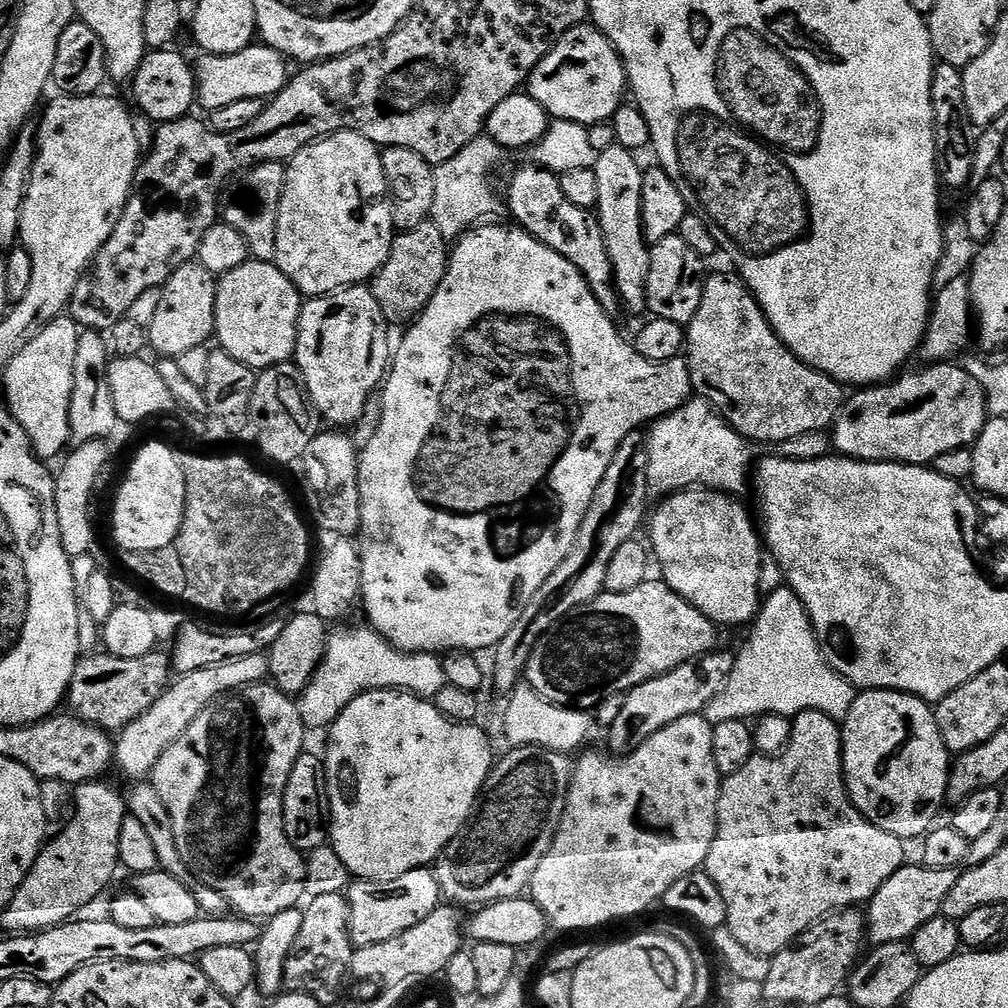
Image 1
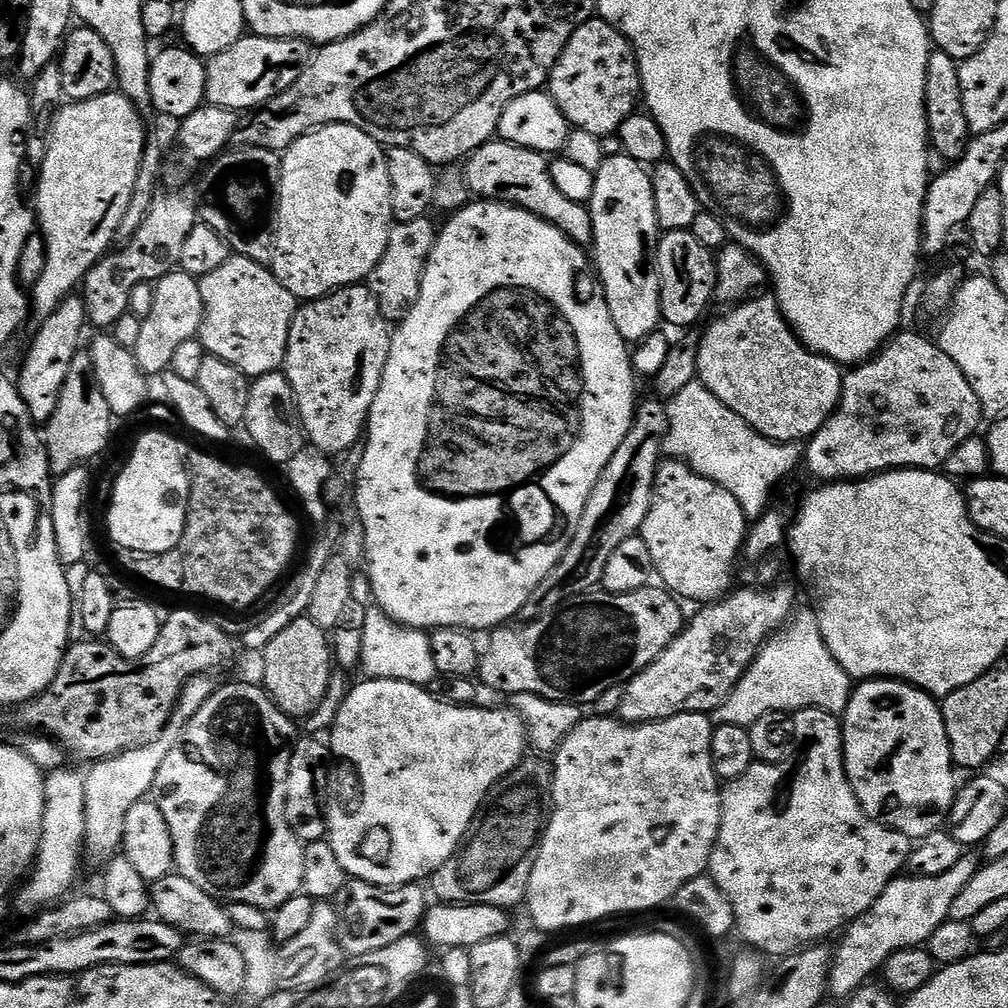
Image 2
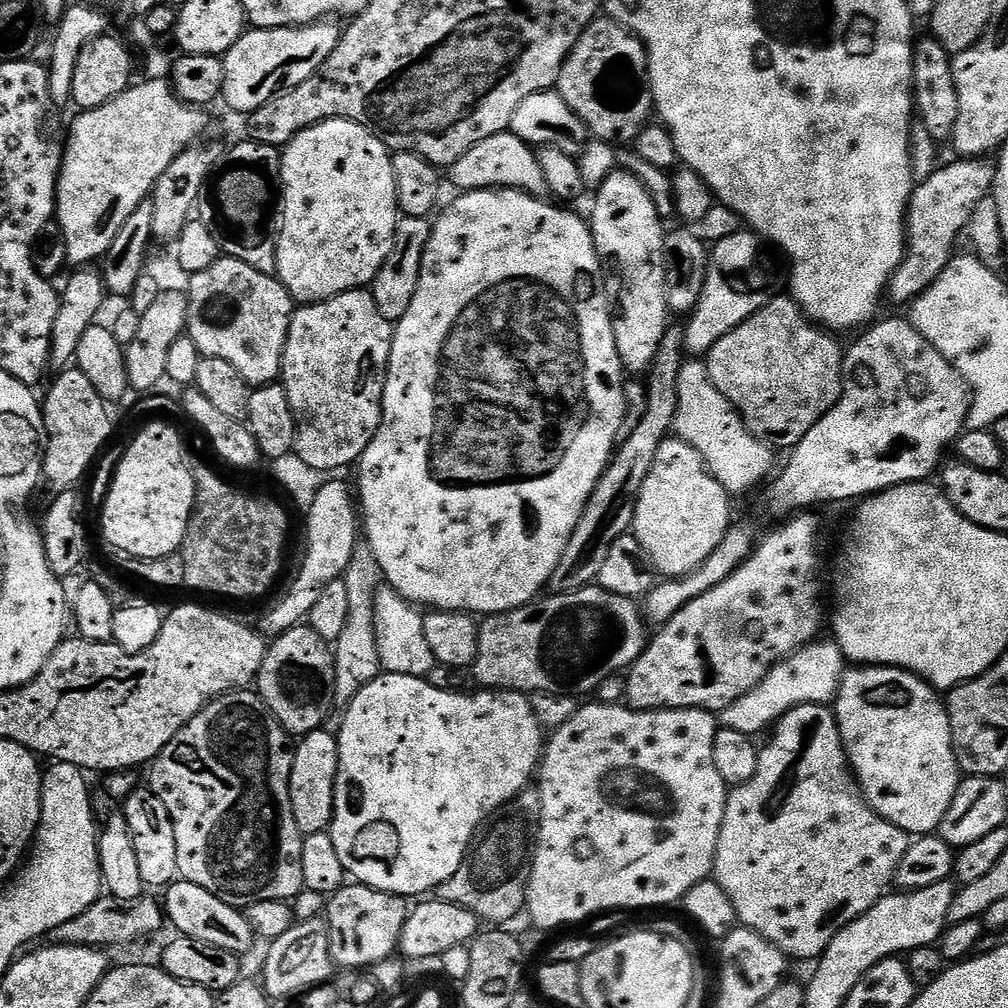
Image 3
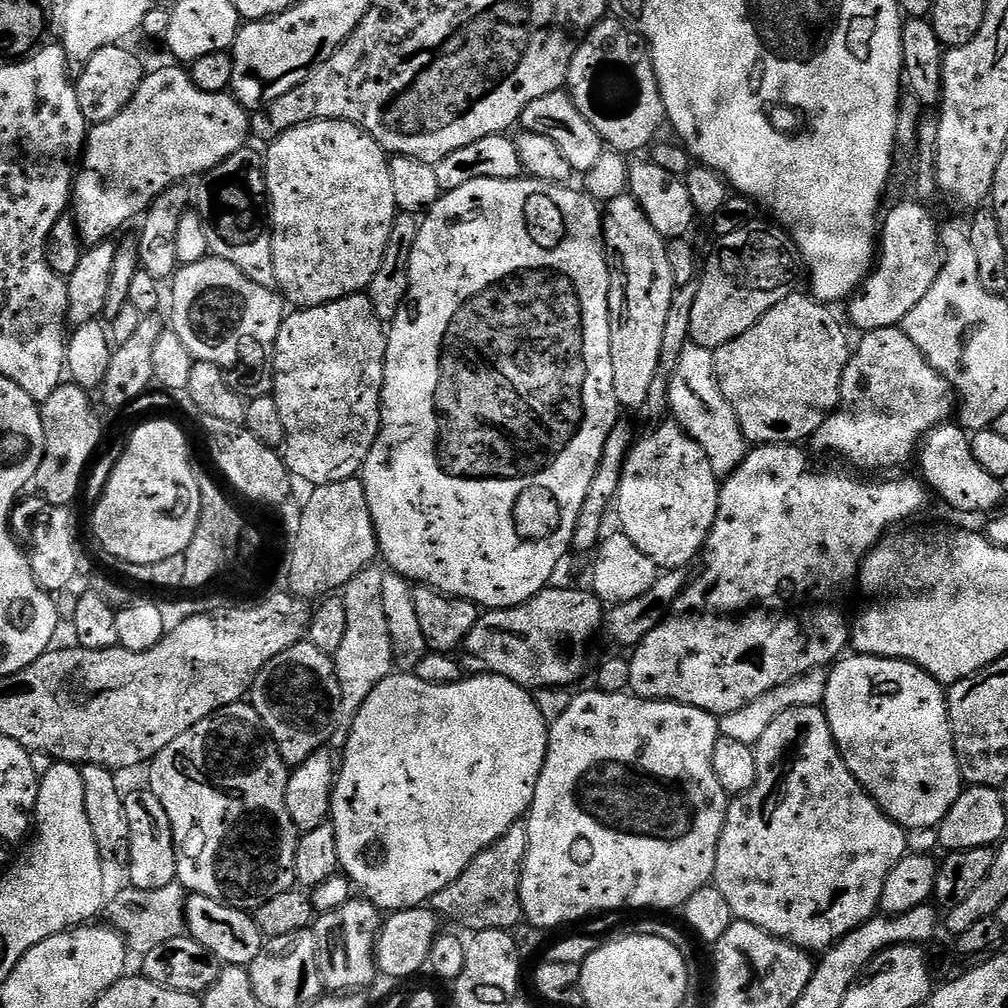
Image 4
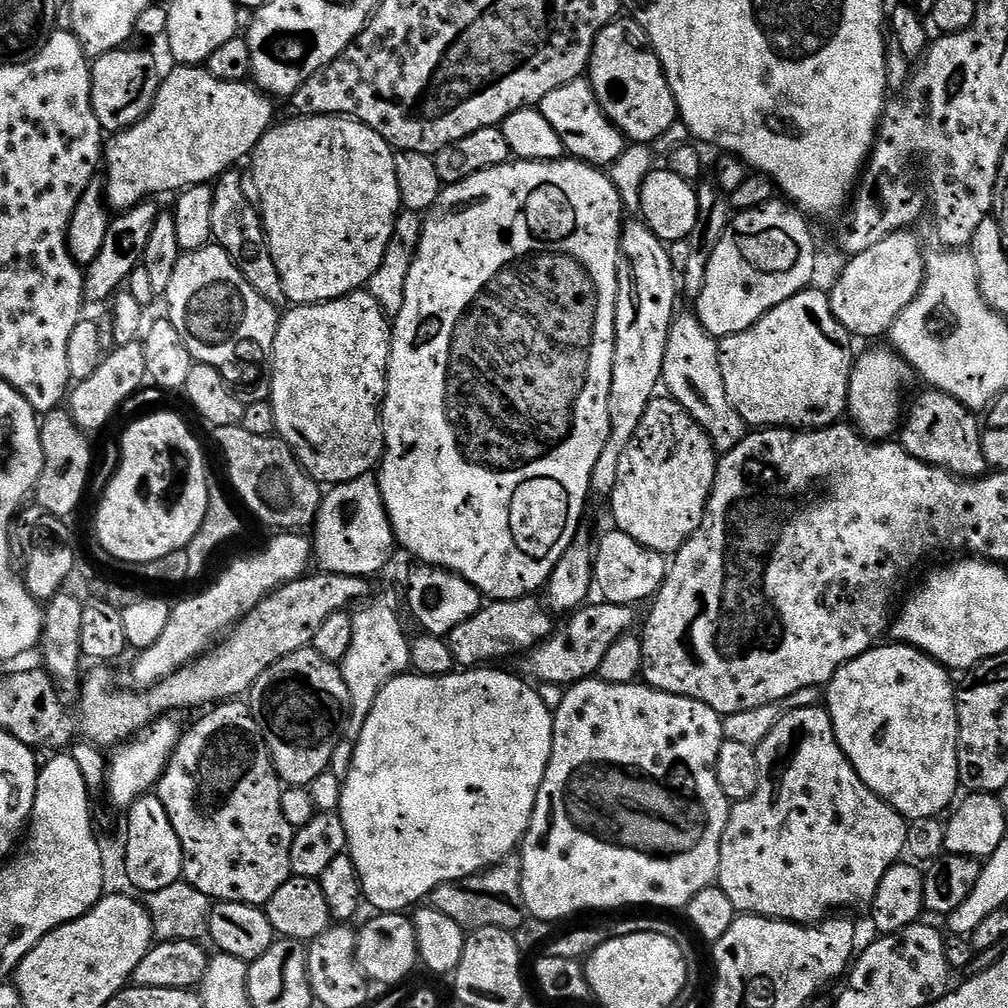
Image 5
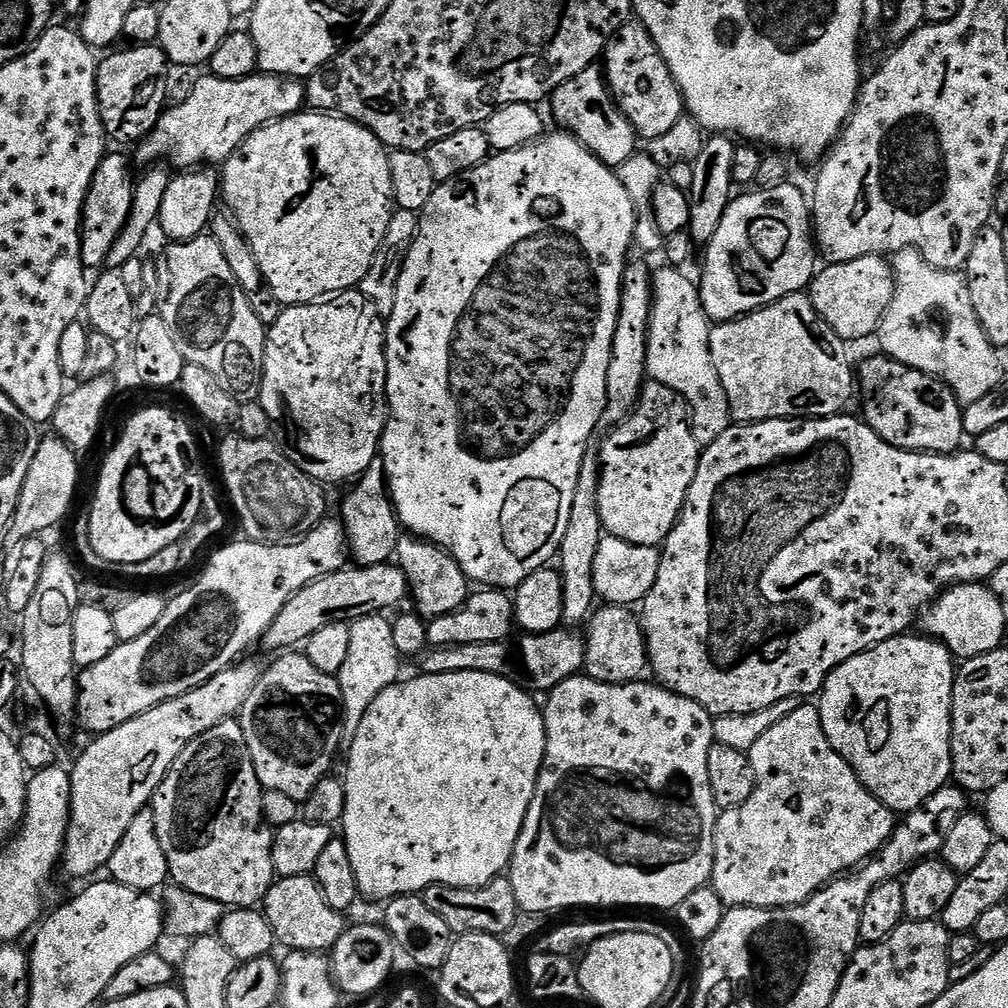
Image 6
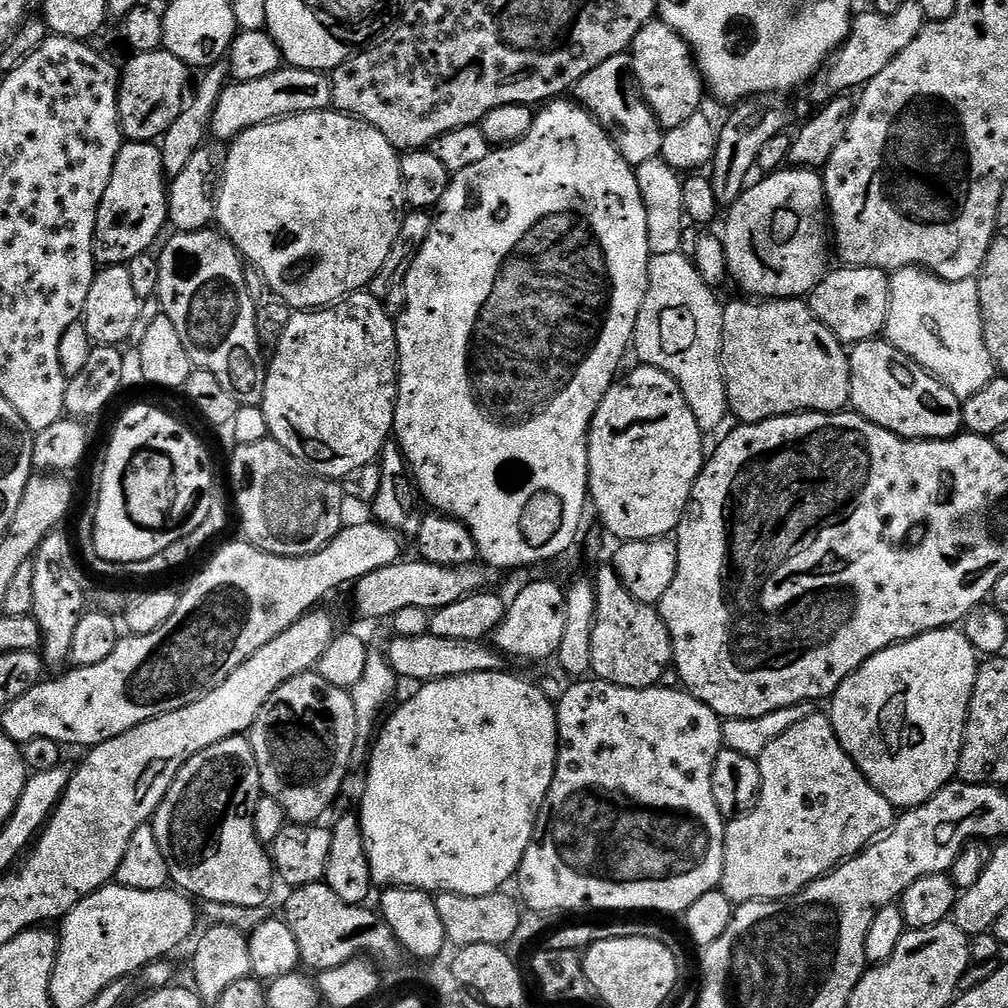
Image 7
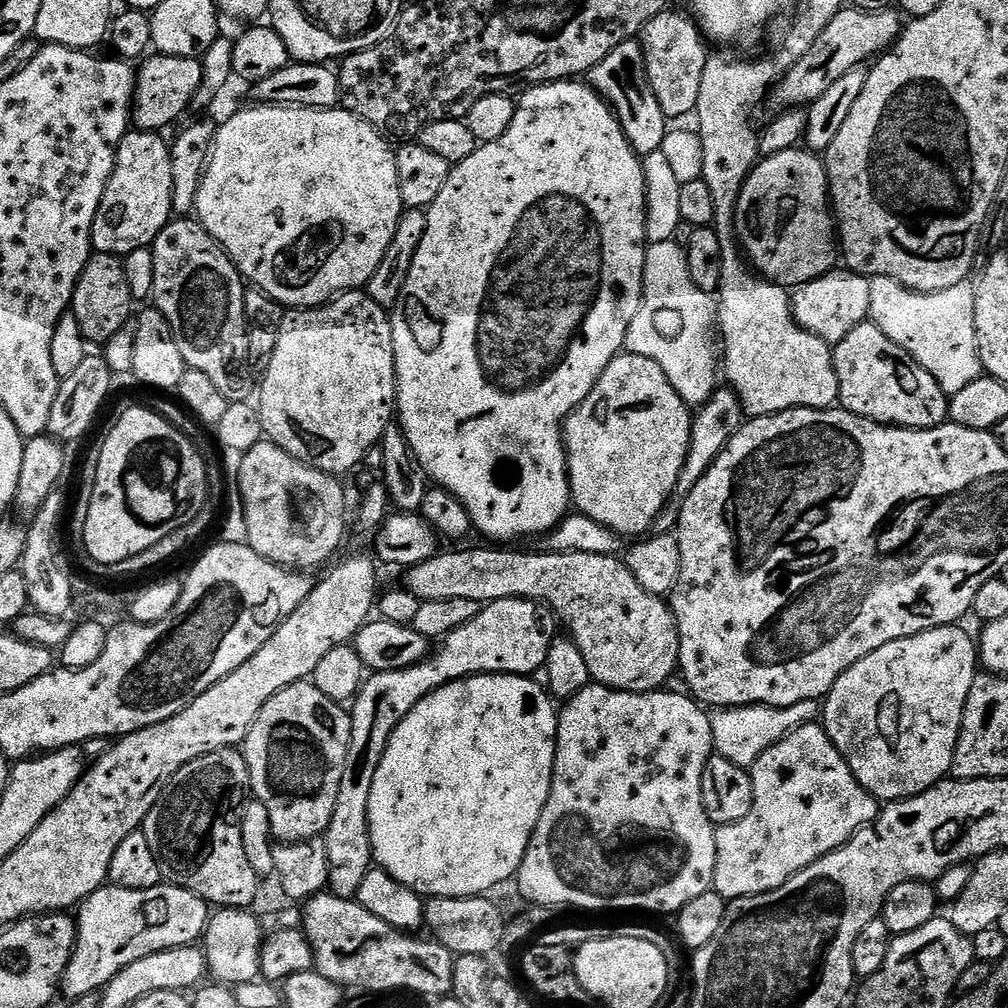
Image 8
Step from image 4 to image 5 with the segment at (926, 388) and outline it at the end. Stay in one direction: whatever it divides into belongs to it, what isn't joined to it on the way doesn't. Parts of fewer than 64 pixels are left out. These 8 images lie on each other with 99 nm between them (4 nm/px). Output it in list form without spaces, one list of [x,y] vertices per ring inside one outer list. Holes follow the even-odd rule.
[[[891,347],[872,348],[855,357],[848,383],[847,415],[860,435],[873,442],[884,442],[901,427],[906,412],[904,387],[914,380],[907,362]]]

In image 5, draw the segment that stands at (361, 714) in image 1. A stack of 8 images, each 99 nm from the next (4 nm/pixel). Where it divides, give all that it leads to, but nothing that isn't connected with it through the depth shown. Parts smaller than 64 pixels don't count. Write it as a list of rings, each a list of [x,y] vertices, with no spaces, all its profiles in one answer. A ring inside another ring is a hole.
[[[481,666],[471,670],[453,670],[446,676],[398,675],[381,689],[369,710],[361,734],[351,749],[353,750],[352,769],[344,780],[344,797],[340,800],[339,811],[352,812],[349,816],[343,817],[348,839],[346,852],[351,857],[359,876],[363,899],[367,903],[369,900],[376,907],[377,913],[403,913],[420,902],[415,900],[420,900],[423,896],[425,899],[426,894],[431,894],[438,886],[453,884],[455,880],[475,876],[476,873],[483,872],[494,864],[507,861],[511,857],[508,855],[512,851],[515,853],[521,847],[536,809],[538,790],[542,786],[542,778],[546,774],[546,766],[550,758],[552,712],[542,702],[539,691],[527,679],[519,675],[511,676],[508,672],[495,672],[492,668],[495,667]],[[356,812],[364,812],[364,817],[360,820]]]

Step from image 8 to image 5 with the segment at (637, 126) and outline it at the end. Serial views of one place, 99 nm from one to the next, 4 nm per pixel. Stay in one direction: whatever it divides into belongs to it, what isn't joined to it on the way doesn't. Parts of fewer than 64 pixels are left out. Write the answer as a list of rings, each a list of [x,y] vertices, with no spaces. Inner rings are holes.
[[[581,78],[566,86],[558,86],[558,90],[550,90],[546,98],[542,98],[538,110],[550,126],[554,126],[558,138],[562,138],[564,151],[571,159],[582,160],[594,168],[607,169],[624,153],[626,141],[610,117],[601,110],[592,85]]]

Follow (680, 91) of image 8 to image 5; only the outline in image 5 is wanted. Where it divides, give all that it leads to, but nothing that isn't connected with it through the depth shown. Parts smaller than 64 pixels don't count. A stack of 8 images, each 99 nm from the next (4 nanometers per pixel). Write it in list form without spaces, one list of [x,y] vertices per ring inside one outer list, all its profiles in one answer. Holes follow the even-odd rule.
[[[617,18],[611,24],[605,24],[596,34],[592,47],[592,57],[588,59],[586,79],[592,85],[596,100],[600,104],[616,129],[624,135],[625,141],[632,144],[651,145],[652,140],[660,140],[675,124],[678,124],[676,99],[670,90],[670,82],[666,78],[663,66],[652,49],[648,32],[635,18]]]

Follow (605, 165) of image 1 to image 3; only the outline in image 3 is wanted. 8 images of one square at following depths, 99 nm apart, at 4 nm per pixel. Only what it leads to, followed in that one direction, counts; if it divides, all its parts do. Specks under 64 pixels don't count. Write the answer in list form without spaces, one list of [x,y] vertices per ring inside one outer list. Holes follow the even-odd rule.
[[[628,171],[610,173],[606,182],[595,189],[594,196],[596,201],[592,204],[590,227],[600,263],[610,277],[614,342],[625,369],[632,374],[644,374],[651,368],[664,331],[670,326],[664,265],[665,221],[655,208],[646,186]]]

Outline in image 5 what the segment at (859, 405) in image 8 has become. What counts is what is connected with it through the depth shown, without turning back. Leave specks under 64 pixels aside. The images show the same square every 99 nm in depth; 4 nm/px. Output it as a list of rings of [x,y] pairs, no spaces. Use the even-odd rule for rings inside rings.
[[[924,390],[916,401],[909,403],[902,427],[898,432],[899,443],[914,458],[935,468],[944,468],[957,478],[979,478],[989,471],[982,454],[981,425],[976,425],[973,413],[950,394]]]

